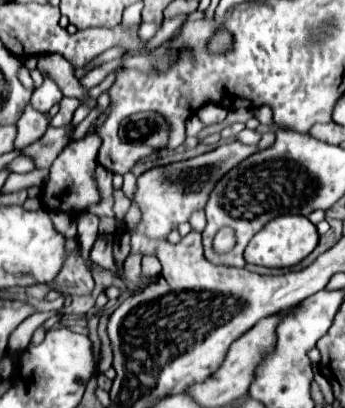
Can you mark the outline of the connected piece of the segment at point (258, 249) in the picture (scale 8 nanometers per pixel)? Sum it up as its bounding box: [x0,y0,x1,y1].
[244,215,318,267]

